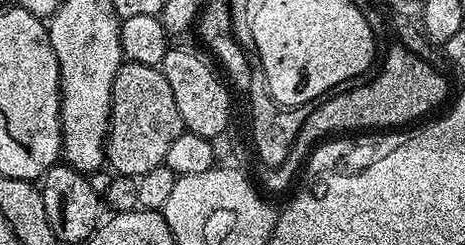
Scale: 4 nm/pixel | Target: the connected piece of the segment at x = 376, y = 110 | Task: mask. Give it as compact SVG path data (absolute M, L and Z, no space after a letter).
M393 47L387 50L382 69L378 73L375 71L367 84L355 83L350 86L355 88L347 87L345 90L335 91L321 102L315 103L312 114L304 119L299 133L296 134L296 142L292 142L288 158L284 158L280 166L263 171L261 187L267 193L284 191L293 182L298 167L303 167L315 145L325 141L331 134L358 134L363 130L398 130L408 126L404 124L410 124L413 120L428 115L445 98L446 80L439 69L404 47Z

